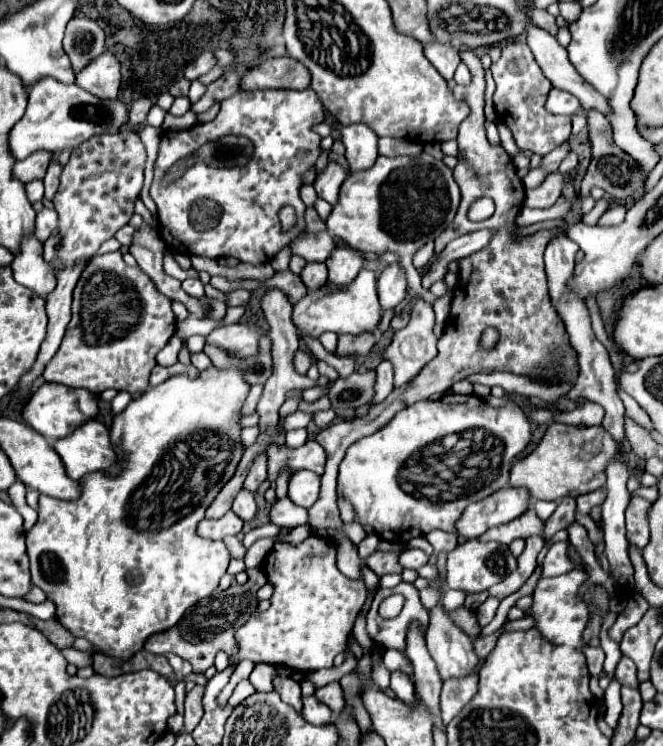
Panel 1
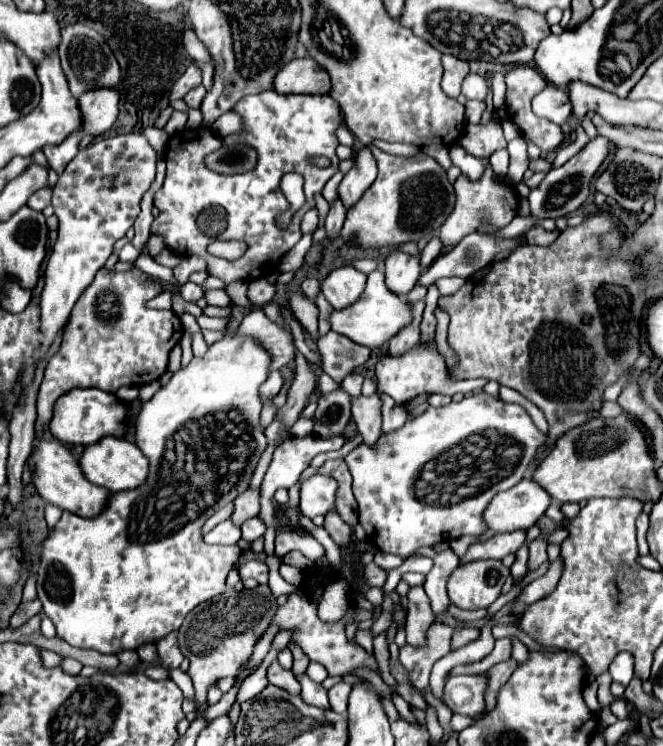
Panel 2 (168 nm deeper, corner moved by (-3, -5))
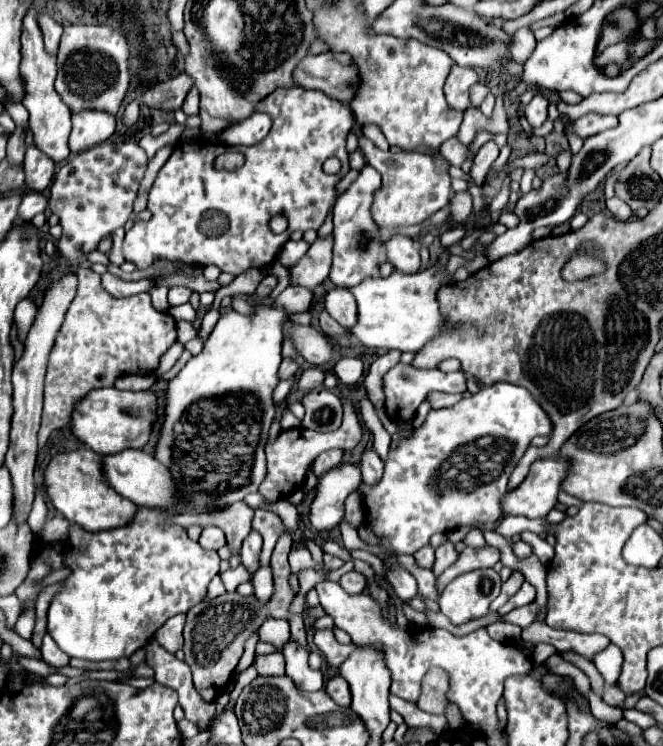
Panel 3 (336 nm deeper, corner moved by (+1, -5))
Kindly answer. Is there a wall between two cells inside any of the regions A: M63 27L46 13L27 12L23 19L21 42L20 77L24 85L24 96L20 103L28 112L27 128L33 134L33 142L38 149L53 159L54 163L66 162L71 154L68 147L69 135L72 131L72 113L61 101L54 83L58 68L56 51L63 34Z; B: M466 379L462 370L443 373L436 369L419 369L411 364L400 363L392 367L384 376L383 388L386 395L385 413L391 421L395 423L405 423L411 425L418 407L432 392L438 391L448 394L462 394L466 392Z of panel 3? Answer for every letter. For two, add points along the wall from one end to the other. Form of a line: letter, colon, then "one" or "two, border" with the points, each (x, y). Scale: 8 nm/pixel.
A: two, border (38, 14), (36, 20), (42, 34), (43, 46), (49, 53), (55, 54)
B: one

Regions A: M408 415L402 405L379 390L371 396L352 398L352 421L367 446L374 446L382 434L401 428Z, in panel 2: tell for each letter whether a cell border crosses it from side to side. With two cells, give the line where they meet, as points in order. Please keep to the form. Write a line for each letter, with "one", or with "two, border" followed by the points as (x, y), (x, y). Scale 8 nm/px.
A: two, border (378, 392), (382, 402), (380, 406), (380, 431), (382, 433)

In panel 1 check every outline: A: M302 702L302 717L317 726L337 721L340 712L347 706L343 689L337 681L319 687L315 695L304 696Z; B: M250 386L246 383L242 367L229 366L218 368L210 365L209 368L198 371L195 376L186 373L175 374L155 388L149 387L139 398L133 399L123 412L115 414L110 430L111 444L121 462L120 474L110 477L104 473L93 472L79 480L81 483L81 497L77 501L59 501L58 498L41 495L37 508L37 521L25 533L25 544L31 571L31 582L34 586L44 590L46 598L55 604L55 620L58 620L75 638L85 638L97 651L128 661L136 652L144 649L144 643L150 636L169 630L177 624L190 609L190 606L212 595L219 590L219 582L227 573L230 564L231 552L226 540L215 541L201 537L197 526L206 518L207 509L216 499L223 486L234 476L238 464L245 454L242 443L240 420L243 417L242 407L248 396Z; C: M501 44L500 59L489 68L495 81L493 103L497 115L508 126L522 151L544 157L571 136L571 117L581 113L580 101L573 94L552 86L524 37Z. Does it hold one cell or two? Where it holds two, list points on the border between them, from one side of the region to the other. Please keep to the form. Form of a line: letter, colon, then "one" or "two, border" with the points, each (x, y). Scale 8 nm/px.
A: two, border (315, 695), (329, 708), (332, 719)
B: one
C: two, border (552, 86), (546, 94), (545, 109), (554, 114), (564, 114), (570, 117)

